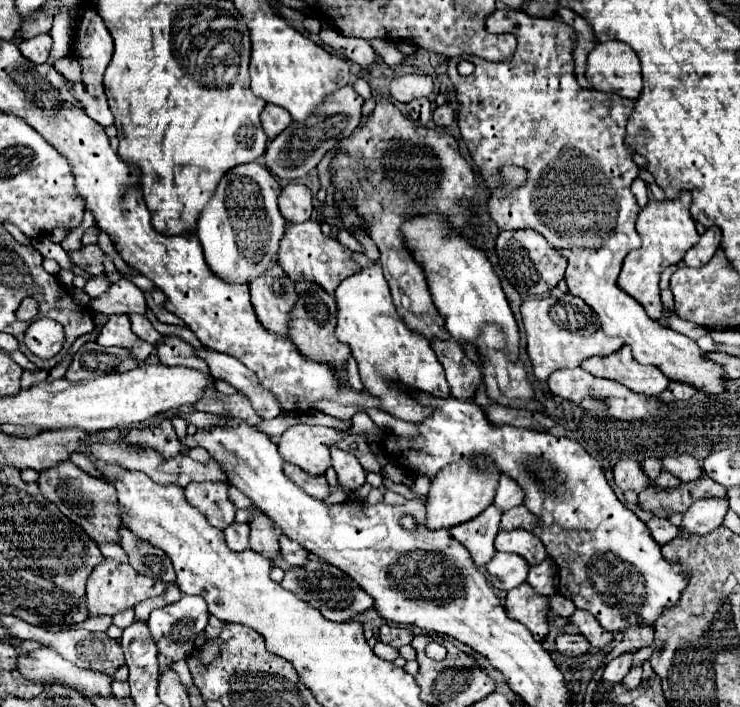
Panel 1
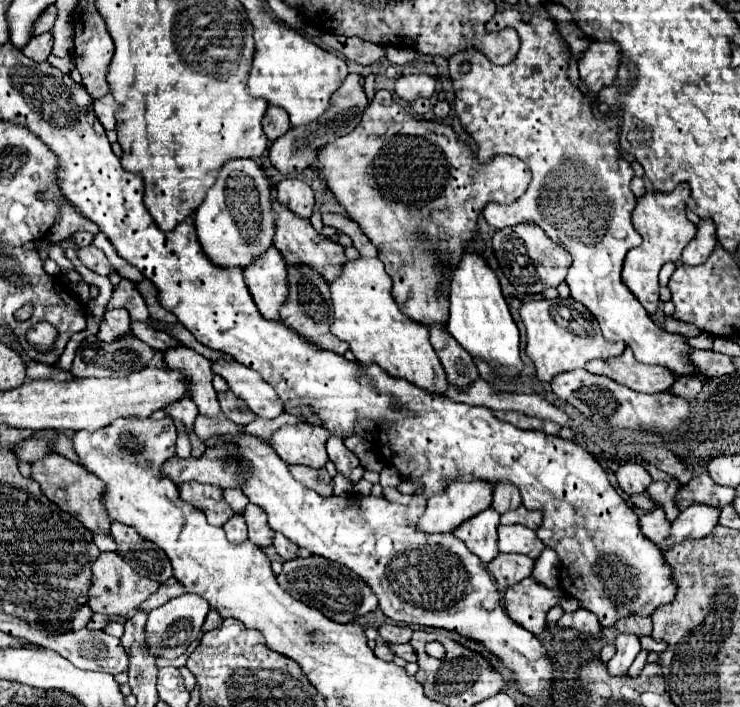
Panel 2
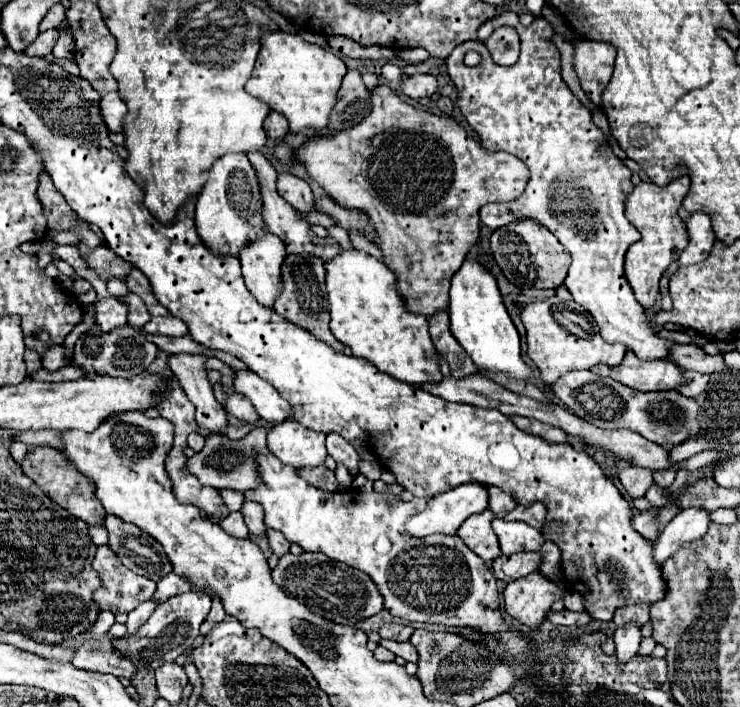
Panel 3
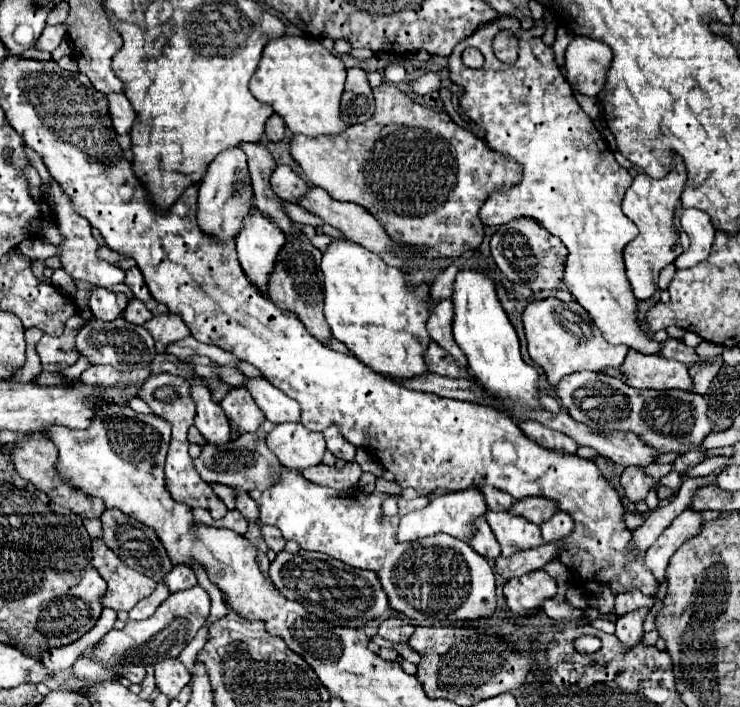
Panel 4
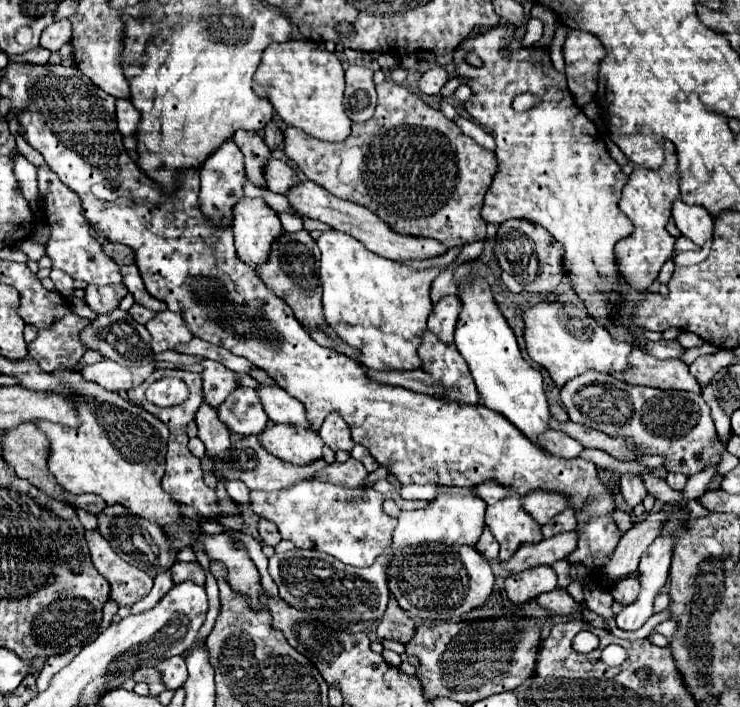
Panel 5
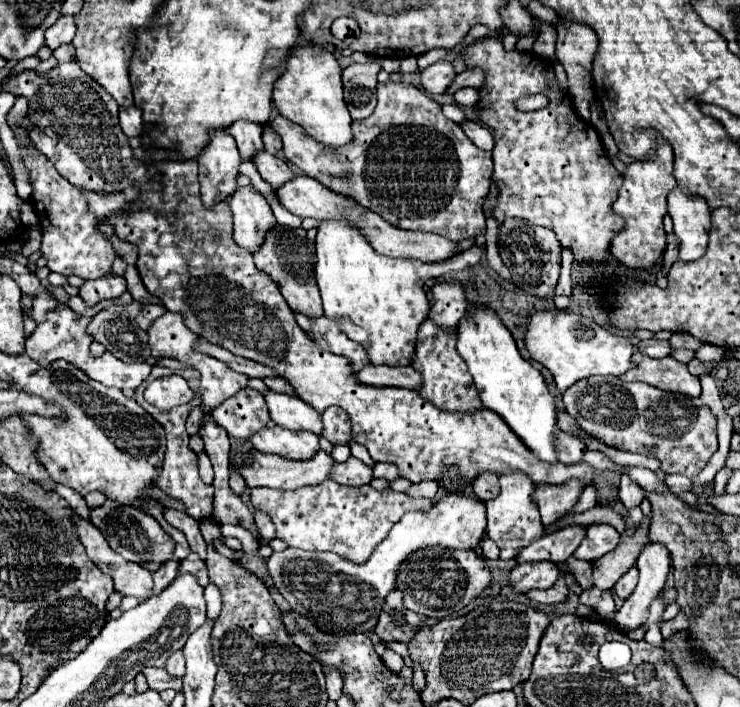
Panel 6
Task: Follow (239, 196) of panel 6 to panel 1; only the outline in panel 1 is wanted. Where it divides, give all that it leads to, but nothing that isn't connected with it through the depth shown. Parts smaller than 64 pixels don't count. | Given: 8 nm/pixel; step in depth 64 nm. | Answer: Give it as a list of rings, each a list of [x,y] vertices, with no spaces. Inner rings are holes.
[[[272,260],[264,276],[250,280],[250,294],[260,324],[270,332],[288,334],[288,314],[296,304],[296,292],[294,282],[276,260]]]

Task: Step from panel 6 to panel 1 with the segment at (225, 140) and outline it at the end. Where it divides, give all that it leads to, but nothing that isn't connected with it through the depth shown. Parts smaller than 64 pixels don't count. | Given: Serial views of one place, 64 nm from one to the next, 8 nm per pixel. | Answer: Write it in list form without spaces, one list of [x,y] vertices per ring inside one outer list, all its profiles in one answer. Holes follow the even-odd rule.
[[[260,162],[240,164],[222,176],[196,226],[196,236],[214,274],[226,282],[250,282],[276,258],[278,240],[284,234],[284,218],[276,204],[278,194],[280,184]]]

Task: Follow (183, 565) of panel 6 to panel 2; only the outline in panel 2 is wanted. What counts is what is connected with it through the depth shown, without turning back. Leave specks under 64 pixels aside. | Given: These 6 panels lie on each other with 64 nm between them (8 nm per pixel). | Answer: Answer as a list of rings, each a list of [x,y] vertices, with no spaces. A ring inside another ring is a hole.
[[[172,576],[172,578],[168,578],[166,582],[162,582],[160,584],[160,588],[146,600],[146,604],[144,606],[140,606],[142,610],[146,610],[146,612],[150,612],[152,608],[158,608],[158,606],[162,606],[162,604],[166,604],[170,598],[174,598],[174,596],[180,596],[180,594],[184,594],[184,586]]]

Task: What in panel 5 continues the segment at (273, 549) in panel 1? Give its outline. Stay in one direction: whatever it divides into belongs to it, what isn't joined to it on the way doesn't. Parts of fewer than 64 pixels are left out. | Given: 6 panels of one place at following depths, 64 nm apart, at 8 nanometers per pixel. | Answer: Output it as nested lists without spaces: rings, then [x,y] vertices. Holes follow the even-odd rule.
[[[230,480],[226,482],[226,490],[230,494],[230,498],[236,498],[236,504],[248,504],[250,498],[248,498],[248,488],[246,484],[240,484],[240,480]]]

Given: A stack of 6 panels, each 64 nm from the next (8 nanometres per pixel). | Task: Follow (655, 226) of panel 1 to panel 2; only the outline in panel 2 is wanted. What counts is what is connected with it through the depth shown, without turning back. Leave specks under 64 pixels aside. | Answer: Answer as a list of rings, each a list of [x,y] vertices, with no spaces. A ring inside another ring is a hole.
[[[688,182],[678,184],[674,192],[656,192],[648,190],[644,196],[636,198],[636,206],[632,210],[632,224],[636,232],[642,236],[642,244],[632,248],[626,254],[622,280],[630,288],[630,292],[638,298],[638,302],[646,308],[648,314],[654,314],[658,308],[658,272],[666,262],[678,262],[682,250],[696,234],[696,226],[686,218],[686,200],[690,196]]]

